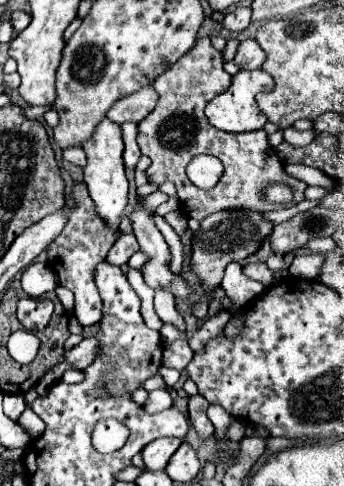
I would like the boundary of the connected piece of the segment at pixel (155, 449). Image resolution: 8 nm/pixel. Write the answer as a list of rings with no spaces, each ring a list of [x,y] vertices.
[[[158,438],[154,442],[150,442],[148,446],[144,446],[142,456],[144,456],[144,464],[148,470],[164,470],[170,456],[178,450],[178,446],[182,444],[180,438]]]

